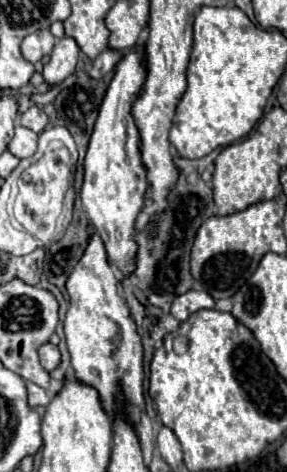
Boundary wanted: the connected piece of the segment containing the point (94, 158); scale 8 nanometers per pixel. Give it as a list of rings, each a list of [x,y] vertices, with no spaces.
[[[143,48],[123,56],[115,68],[115,78],[103,98],[95,130],[85,156],[85,180],[81,188],[83,208],[101,236],[107,256],[123,274],[133,272],[137,246],[133,242],[135,220],[145,204],[145,168],[139,160],[139,130],[131,116],[131,104],[139,96],[145,80]]]

